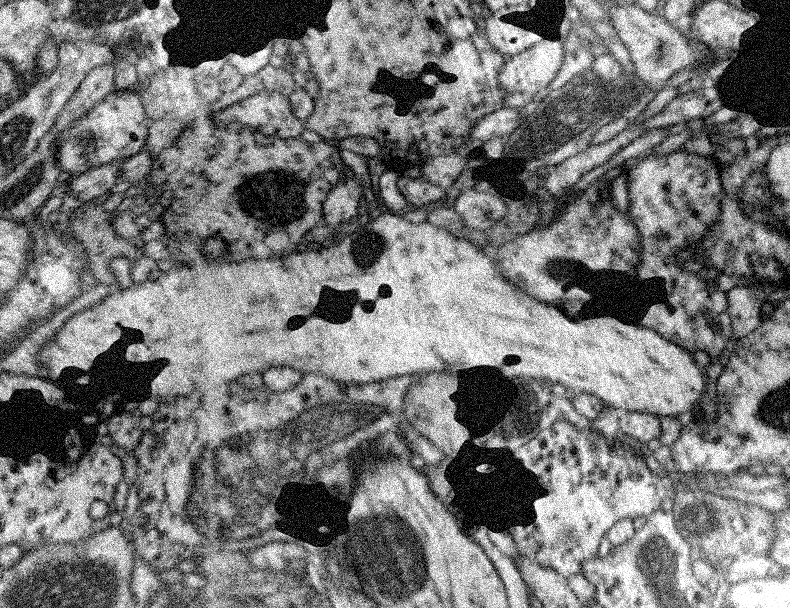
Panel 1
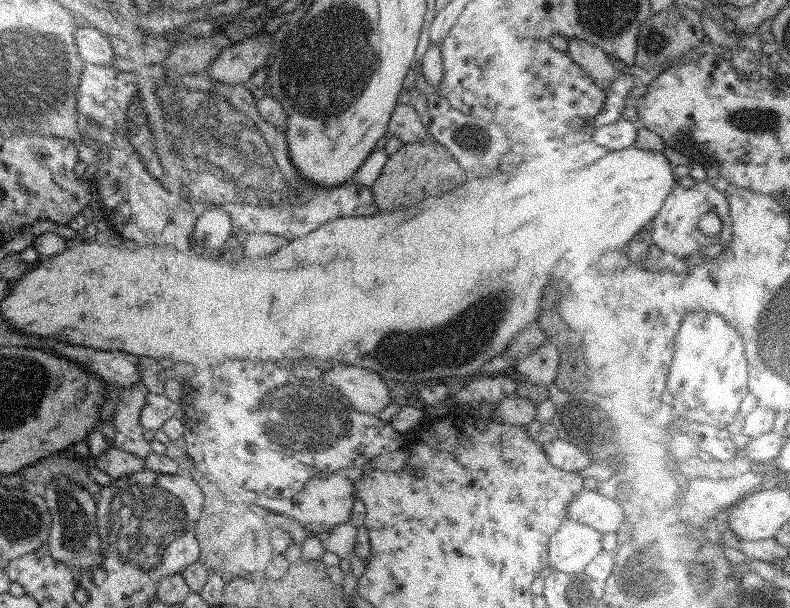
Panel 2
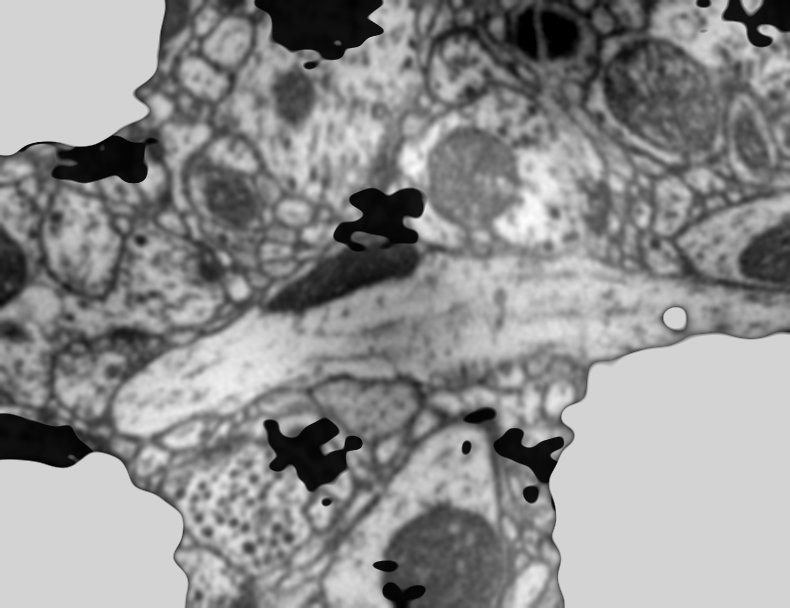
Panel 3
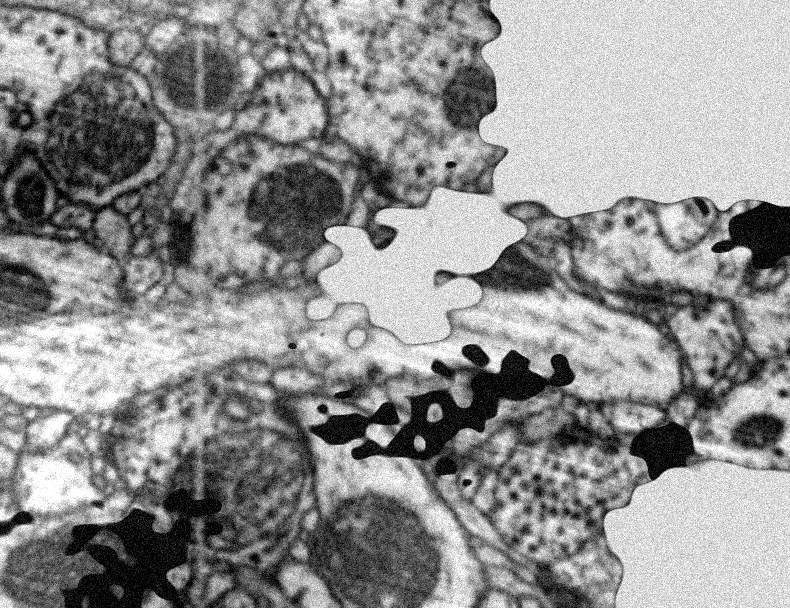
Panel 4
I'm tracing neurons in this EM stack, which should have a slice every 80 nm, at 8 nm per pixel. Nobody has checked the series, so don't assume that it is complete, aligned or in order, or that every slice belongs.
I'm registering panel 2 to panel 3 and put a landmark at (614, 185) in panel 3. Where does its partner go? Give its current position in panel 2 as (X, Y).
(178, 429)

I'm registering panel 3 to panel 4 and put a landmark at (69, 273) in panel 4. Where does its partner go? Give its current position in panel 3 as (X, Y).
(722, 244)

